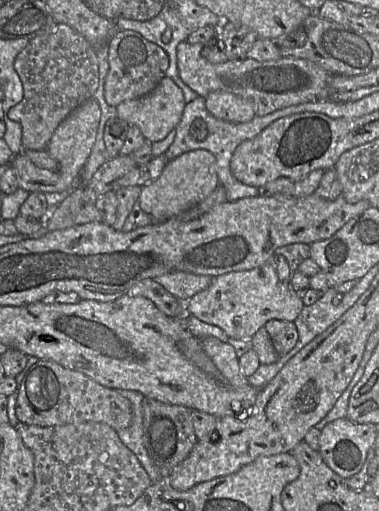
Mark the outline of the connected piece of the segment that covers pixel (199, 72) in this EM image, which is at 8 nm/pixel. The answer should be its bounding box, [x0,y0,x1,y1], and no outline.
[177,40,332,116]

